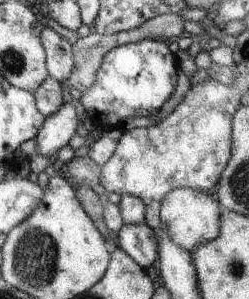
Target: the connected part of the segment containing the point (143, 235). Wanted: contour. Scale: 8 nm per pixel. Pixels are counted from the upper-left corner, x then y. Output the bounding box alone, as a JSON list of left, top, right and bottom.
[118,223,159,270]

